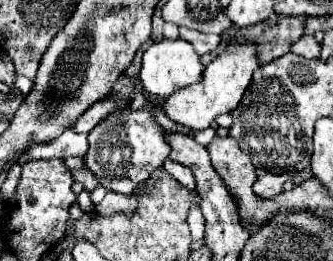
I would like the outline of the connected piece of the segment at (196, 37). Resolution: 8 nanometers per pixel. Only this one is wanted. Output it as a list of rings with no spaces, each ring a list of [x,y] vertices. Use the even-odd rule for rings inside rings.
[[[184,26],[180,28],[180,38],[190,42],[200,56],[214,52],[218,48],[218,44],[220,44],[220,36],[218,34],[202,34],[202,32],[184,28]]]

